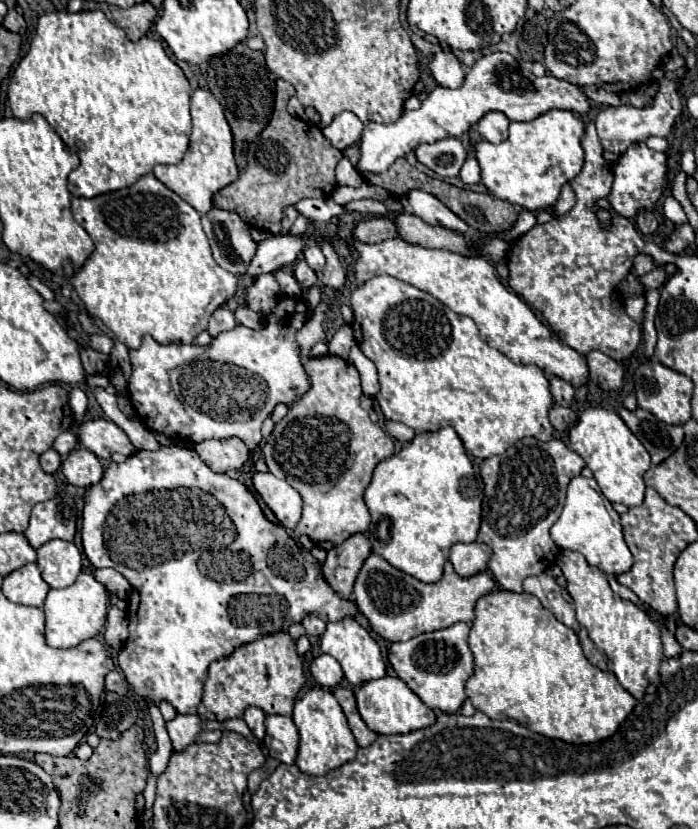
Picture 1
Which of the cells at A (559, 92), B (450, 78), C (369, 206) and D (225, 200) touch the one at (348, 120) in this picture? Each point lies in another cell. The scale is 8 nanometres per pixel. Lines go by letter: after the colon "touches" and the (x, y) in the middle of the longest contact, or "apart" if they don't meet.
A: touches (361, 134)
B: apart
C: apart
D: touches (330, 141)

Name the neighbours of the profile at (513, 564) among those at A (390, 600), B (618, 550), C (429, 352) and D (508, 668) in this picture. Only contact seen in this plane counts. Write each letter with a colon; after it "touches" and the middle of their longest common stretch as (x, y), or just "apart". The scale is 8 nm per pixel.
A: touches (492, 578)
B: touches (560, 513)
C: touches (516, 442)
D: touches (509, 590)

